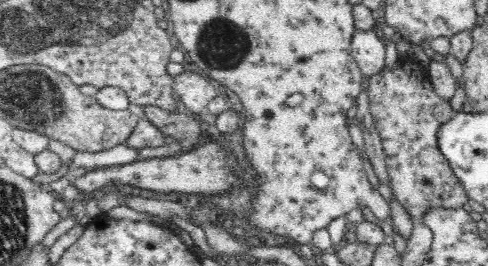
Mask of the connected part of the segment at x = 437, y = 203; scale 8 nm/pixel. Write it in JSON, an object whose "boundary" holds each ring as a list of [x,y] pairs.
{"boundary":[[[408,58],[398,61],[392,71],[384,68],[370,76],[367,96],[381,137],[391,189],[409,215],[419,222],[430,207],[462,208],[469,197],[437,144],[438,130],[455,117],[455,113],[451,103],[434,92],[420,62]]]}

